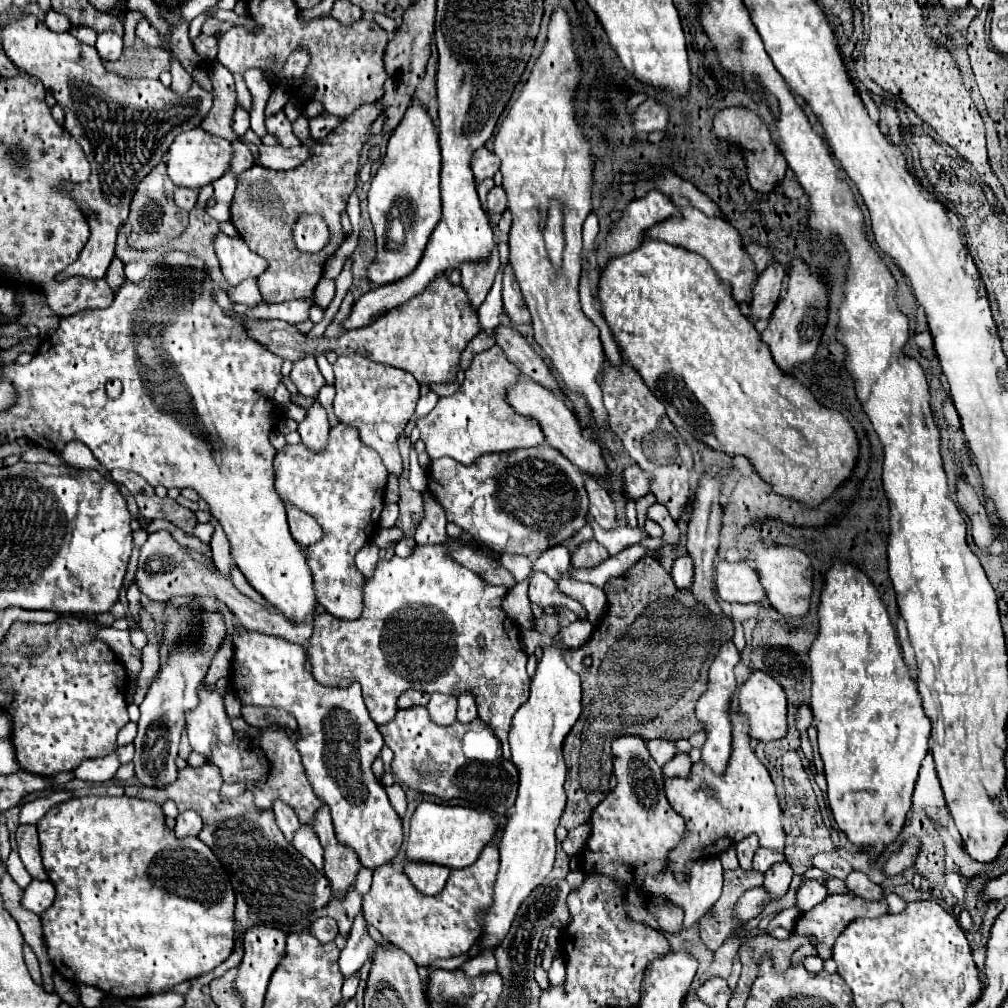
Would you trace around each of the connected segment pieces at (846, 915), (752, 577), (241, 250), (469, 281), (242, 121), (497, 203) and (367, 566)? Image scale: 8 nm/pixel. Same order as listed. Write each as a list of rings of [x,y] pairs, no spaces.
[[[833,894],[833,896],[827,896],[817,906],[813,906],[809,912],[803,912],[797,920],[795,932],[797,934],[813,934],[817,938],[817,942],[815,942],[817,954],[819,954],[819,958],[825,960],[825,958],[831,958],[831,948],[833,948],[835,938],[847,928],[849,922],[853,922],[855,918],[877,918],[885,912],[887,912],[885,900],[871,902],[871,900],[863,900],[859,896],[853,896],[853,894]]]
[[[717,562],[717,592],[725,602],[761,602],[765,590],[747,562]]]
[[[219,232],[215,236],[215,254],[229,286],[237,286],[245,278],[257,278],[267,268],[267,262],[251,252],[241,236],[229,238]]]
[[[493,256],[493,264],[489,264],[489,268],[459,268],[461,270],[461,286],[467,292],[469,306],[475,312],[483,304],[483,300],[493,284],[497,268],[499,268],[499,256]]]
[[[237,106],[237,110],[235,110],[233,130],[237,132],[237,136],[243,136],[249,130],[249,114],[241,106]]]
[[[495,186],[489,194],[487,194],[487,214],[493,220],[499,220],[499,216],[505,212],[507,208],[507,200],[505,200],[505,190],[501,186]]]
[[[373,542],[365,544],[365,546],[357,552],[357,556],[355,556],[357,568],[359,568],[361,574],[367,576],[367,578],[373,576],[373,570],[375,570],[375,564],[377,564],[377,562],[379,562],[379,548],[377,548]]]

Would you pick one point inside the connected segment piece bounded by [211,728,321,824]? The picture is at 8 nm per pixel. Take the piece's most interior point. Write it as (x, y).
(271, 766)

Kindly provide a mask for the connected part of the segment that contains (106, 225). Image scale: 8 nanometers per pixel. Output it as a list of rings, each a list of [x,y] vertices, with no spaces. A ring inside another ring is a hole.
[[[21,16],[11,18],[1,34],[1,42],[5,48],[5,54],[17,64],[17,68],[29,76],[37,76],[43,86],[53,94],[53,98],[63,106],[65,110],[65,128],[69,134],[81,144],[89,164],[91,164],[91,176],[87,182],[64,182],[59,186],[61,194],[67,194],[71,200],[77,200],[75,204],[81,208],[81,212],[87,216],[91,236],[85,244],[83,252],[79,254],[79,260],[71,266],[67,266],[61,274],[55,276],[55,280],[65,280],[69,276],[85,276],[85,278],[103,278],[113,256],[115,256],[115,240],[119,226],[127,220],[131,198],[139,186],[139,182],[163,160],[167,146],[175,140],[177,134],[183,130],[197,128],[203,118],[211,110],[211,92],[201,88],[197,82],[191,84],[189,92],[179,96],[171,92],[171,88],[165,88],[159,80],[139,78],[129,80],[115,76],[113,72],[107,72],[103,66],[103,60],[97,56],[97,50],[93,46],[81,44],[71,34],[57,34],[51,32],[43,22],[39,22],[35,16]]]

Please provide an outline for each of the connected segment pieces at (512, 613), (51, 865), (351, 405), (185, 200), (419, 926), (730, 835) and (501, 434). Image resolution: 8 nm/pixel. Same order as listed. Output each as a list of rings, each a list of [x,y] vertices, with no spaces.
[[[530,575],[520,583],[517,583],[503,599],[502,606],[506,614],[518,625],[522,631],[535,629],[534,615],[531,610],[531,602],[528,598],[528,585]]]
[[[83,796],[83,798],[71,798],[67,802],[61,802],[59,806],[51,808],[39,822],[39,842],[41,842],[41,858],[43,866],[47,870],[49,880],[53,882],[57,896],[49,910],[41,914],[43,924],[43,938],[47,944],[47,954],[51,958],[51,964],[55,970],[65,978],[73,980],[75,984],[95,986],[99,990],[105,990],[107,996],[115,998],[143,998],[147,994],[161,994],[173,990],[181,982],[195,980],[211,970],[215,970],[221,962],[225,962],[233,950],[233,910],[235,910],[235,892],[229,882],[227,872],[219,866],[219,860],[213,856],[213,852],[197,838],[177,838],[173,830],[165,826],[165,816],[159,804],[151,800],[141,798],[129,798],[129,796]]]
[[[339,354],[333,364],[337,396],[333,402],[333,412],[339,422],[355,426],[361,440],[379,452],[385,468],[391,474],[401,474],[401,456],[397,450],[397,438],[405,430],[409,418],[415,412],[419,400],[419,382],[405,370],[373,362],[357,354]]]
[[[175,188],[175,206],[181,208],[181,210],[191,210],[197,202],[197,192],[195,190],[189,190],[189,188]]]
[[[487,844],[471,866],[449,874],[439,896],[421,896],[399,868],[385,864],[373,872],[373,886],[363,896],[362,912],[368,924],[379,930],[389,942],[401,946],[417,966],[427,968],[433,960],[465,954],[479,940],[481,918],[493,904],[497,872],[499,852],[495,846]]]
[[[733,714],[733,754],[725,776],[713,776],[705,764],[693,764],[687,778],[665,778],[665,794],[687,822],[685,836],[681,844],[671,852],[671,874],[677,882],[685,884],[689,874],[685,866],[701,858],[719,856],[727,848],[735,846],[737,840],[743,840],[749,834],[759,836],[759,846],[767,850],[785,850],[785,832],[781,826],[781,806],[775,794],[775,784],[767,768],[757,760],[751,750],[751,738],[747,734],[745,720],[741,714]]]
[[[497,346],[475,354],[469,368],[465,370],[465,378],[459,390],[453,396],[439,398],[437,406],[415,422],[419,428],[419,438],[425,442],[431,460],[449,456],[463,466],[469,466],[483,454],[539,446],[543,442],[539,424],[513,412],[505,398],[509,384],[519,374],[521,372],[505,358]]]

